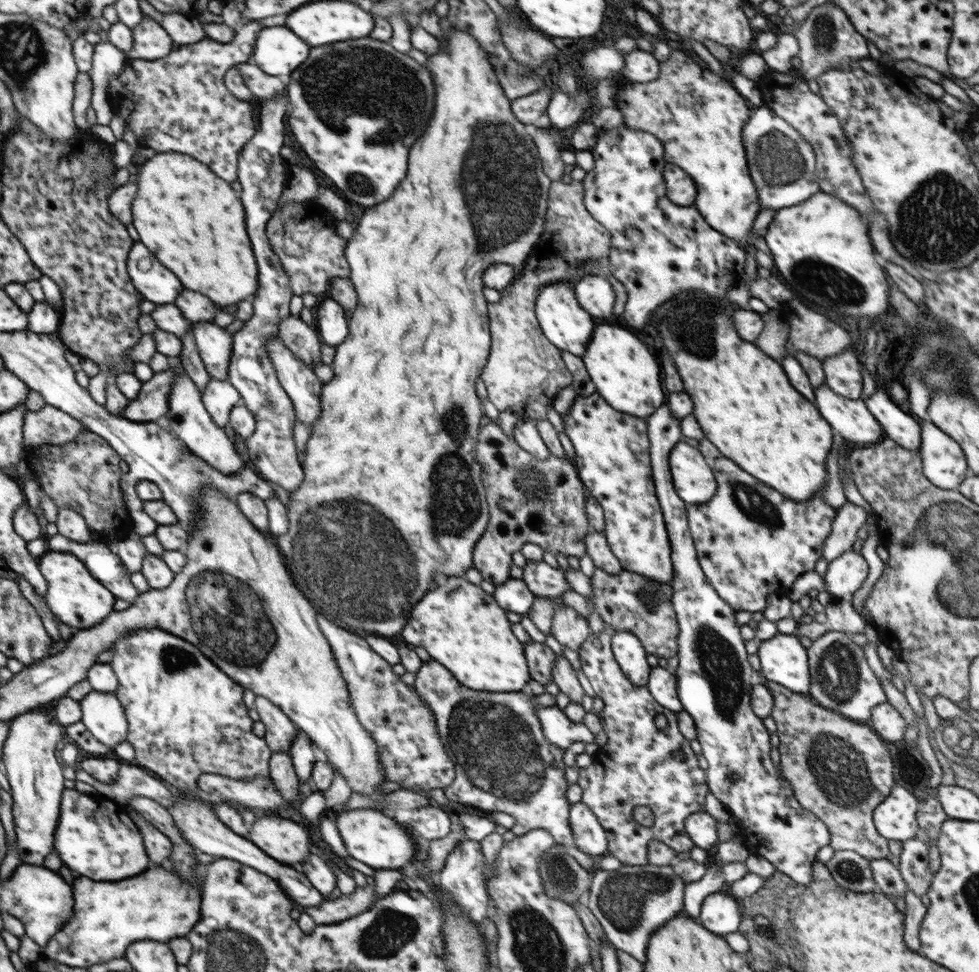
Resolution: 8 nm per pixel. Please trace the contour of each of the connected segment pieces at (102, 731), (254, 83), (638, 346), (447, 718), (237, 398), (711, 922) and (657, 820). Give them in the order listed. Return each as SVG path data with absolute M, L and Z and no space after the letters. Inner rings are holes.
M90 692L80 701L82 722L102 744L113 751L129 734L128 716L114 693Z
M240 63L233 66L245 79L246 86L252 91L253 96L262 98L265 101L287 98L287 90L280 78L266 74L257 64Z
M602 324L595 326L584 353L583 363L601 397L618 412L646 419L664 404L666 396L660 386L660 366L634 334L624 328Z
M433 659L423 662L422 667L416 672L413 688L418 698L422 698L432 709L446 754L454 762L455 779L450 786L443 789L448 800L460 802L481 812L510 814L517 820L512 828L515 835L526 834L532 829L544 829L550 831L556 844L575 846L569 825L571 805L566 799L566 789L569 784L565 774L564 750L545 739L535 713L535 709L540 706L542 708L555 706L555 696L547 693L535 696L528 690L498 694L468 690L442 664Z
M210 378L202 397L212 422L218 424L220 428L224 428L229 423L232 408L242 403L240 393L229 379Z
M727 891L712 893L702 902L698 922L706 930L725 936L739 930L741 923L741 904Z
M605 627L600 634L589 635L579 650L582 671L594 688L596 698L599 697L604 702L604 709L597 716L601 720L608 741L598 747L596 754L592 754L594 762L588 768L579 769L577 783L582 788L581 801L598 817L600 824L607 832L607 854L616 856L622 865L644 866L649 863L647 845L651 840L659 840L678 853L688 852L694 848L695 844L685 829L685 820L695 812L706 810L704 800L710 790L705 771L700 768L698 758L690 747L690 741L684 738L679 729L677 713L658 704L646 686L634 686L628 680L629 678L622 674L610 648L614 634L615 631L612 628ZM658 714L666 716L667 726L665 728L656 727L654 718ZM675 750L683 751L683 760L673 757ZM635 806L648 806L652 810L654 815L652 827L644 827L633 819L632 812Z

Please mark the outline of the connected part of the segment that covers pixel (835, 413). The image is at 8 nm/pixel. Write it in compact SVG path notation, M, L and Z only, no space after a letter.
M826 384L815 388L815 398L821 417L846 440L861 446L876 444L885 437L882 426L862 399L844 398L832 392Z

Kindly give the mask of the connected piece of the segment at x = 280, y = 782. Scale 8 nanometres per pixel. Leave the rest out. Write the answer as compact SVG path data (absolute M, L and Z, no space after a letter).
M271 753L268 762L269 776L284 800L297 802L301 796L299 778L289 753Z

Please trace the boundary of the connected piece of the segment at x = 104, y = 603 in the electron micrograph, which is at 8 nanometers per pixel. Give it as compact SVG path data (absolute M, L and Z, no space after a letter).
M49 551L39 558L41 573L48 583L45 602L53 614L72 630L92 629L102 623L114 606L114 594L96 580L87 566L69 552Z

